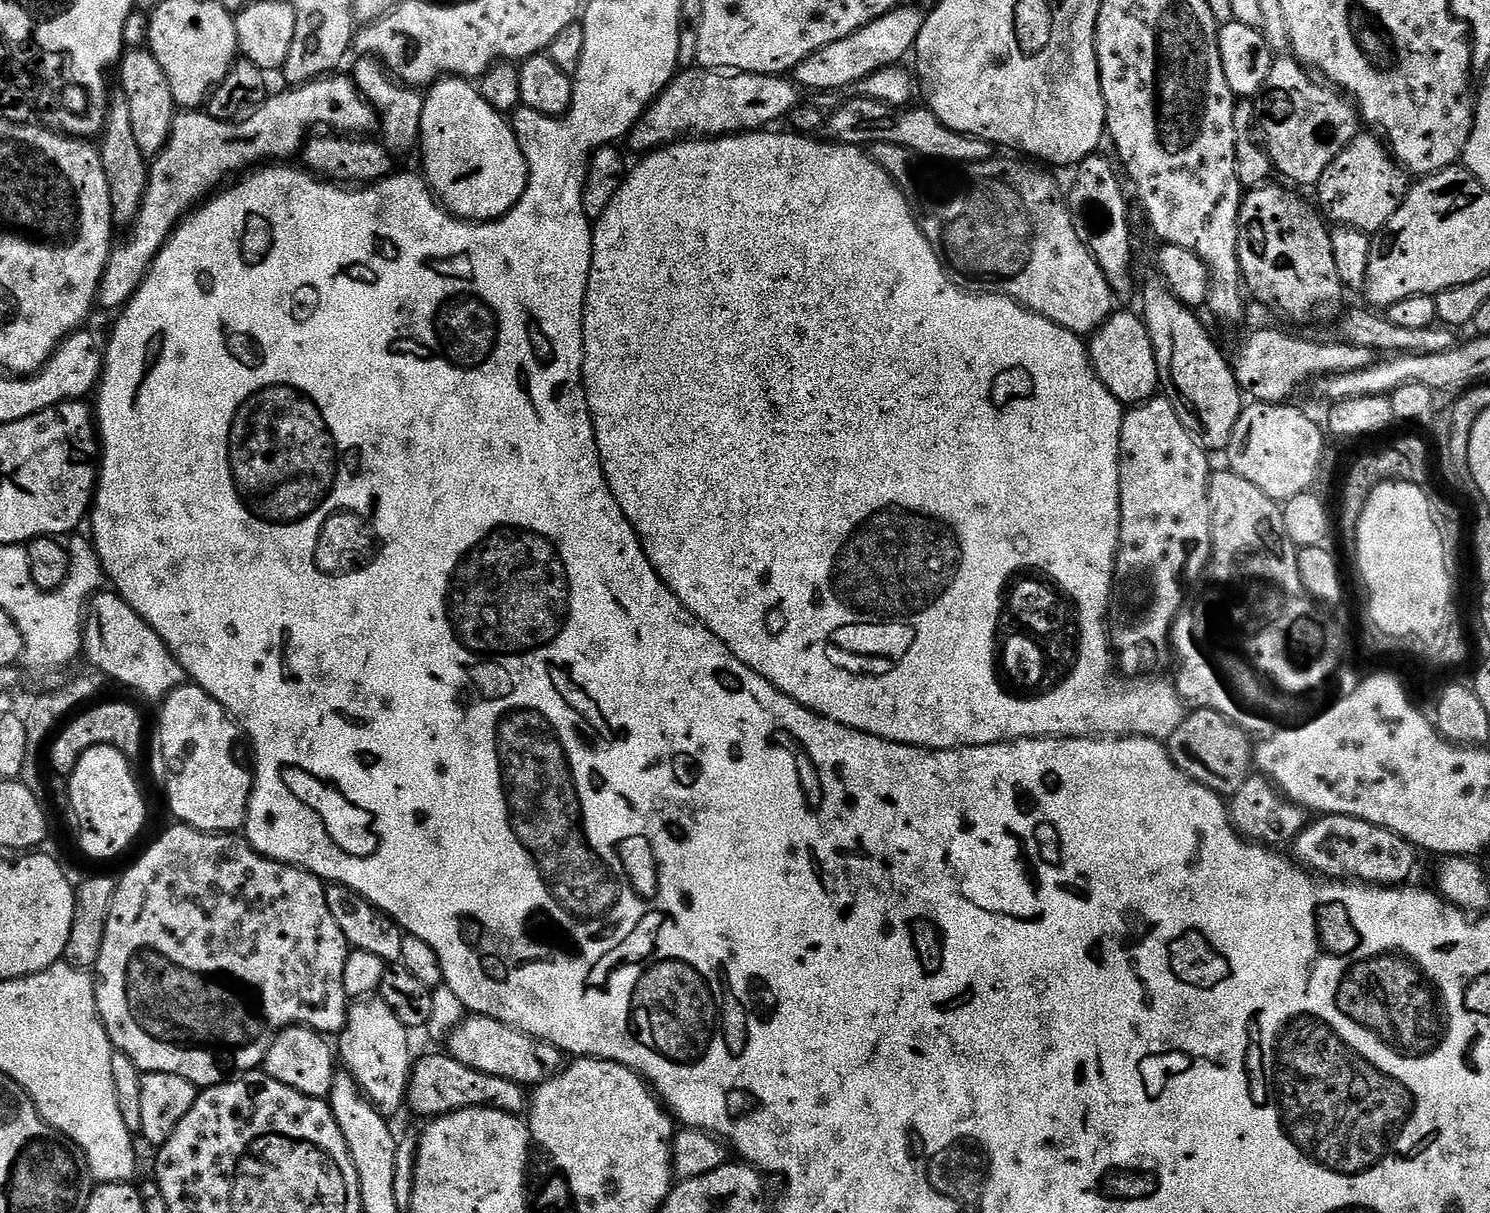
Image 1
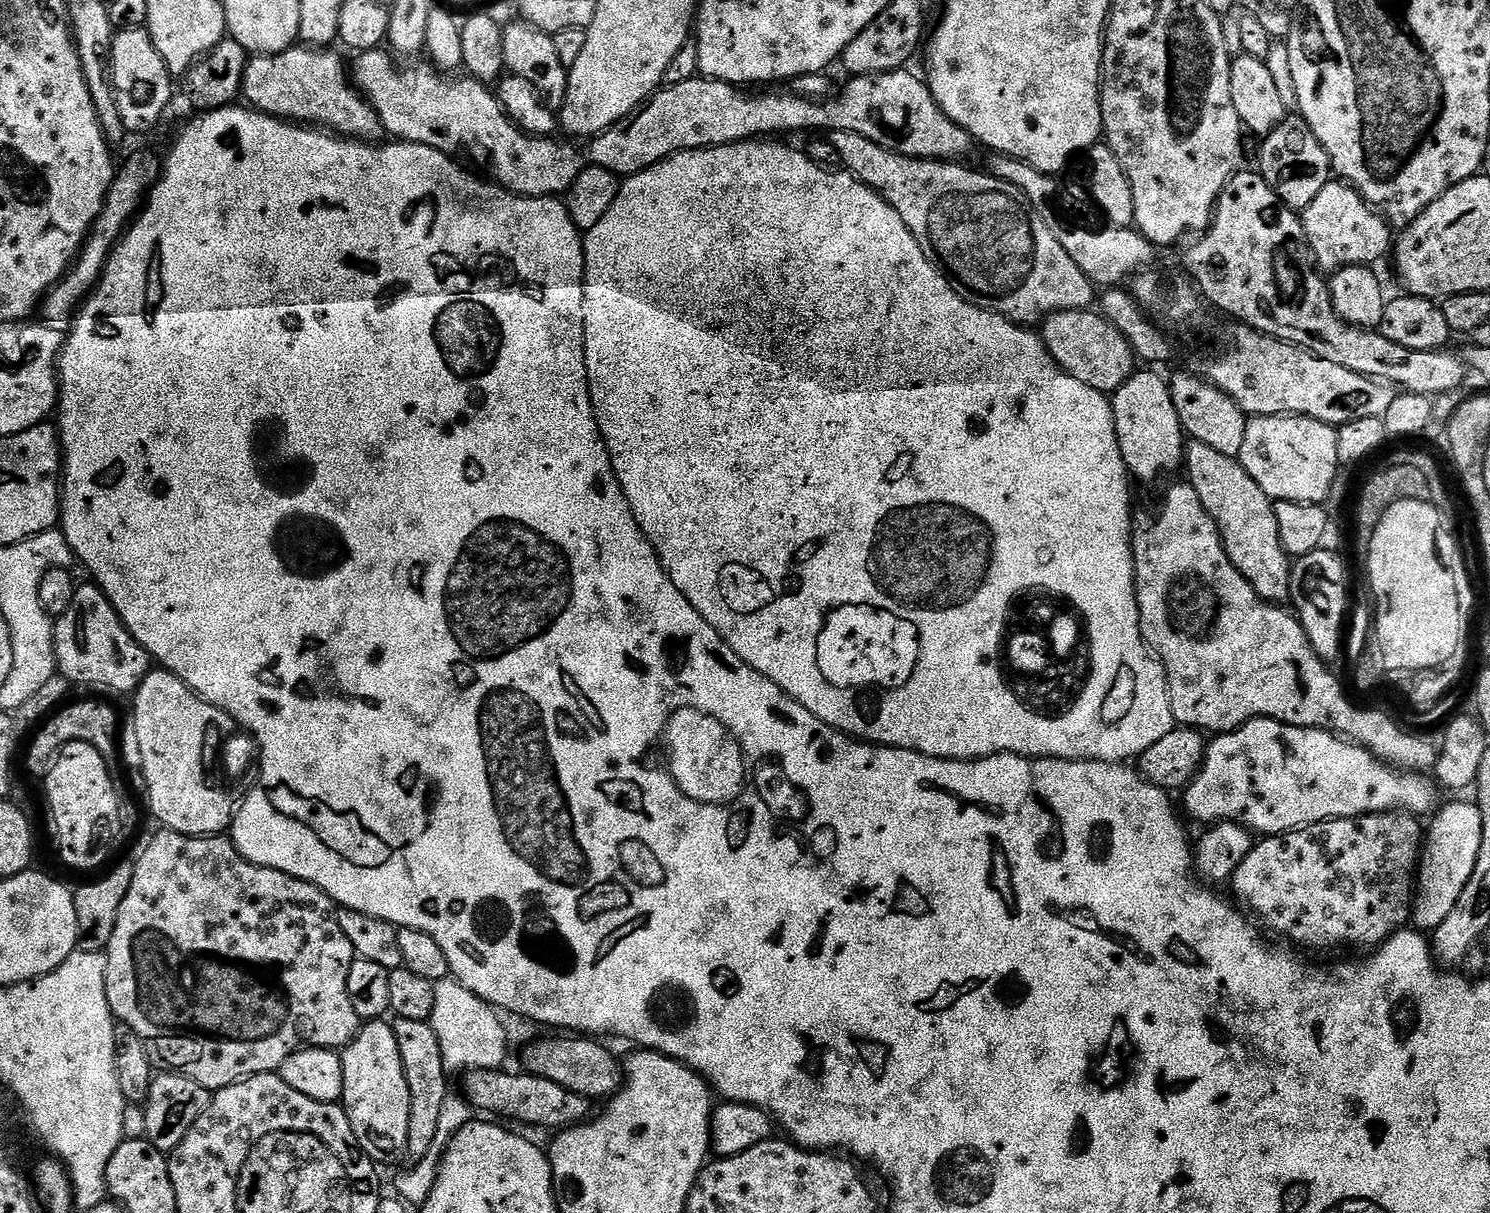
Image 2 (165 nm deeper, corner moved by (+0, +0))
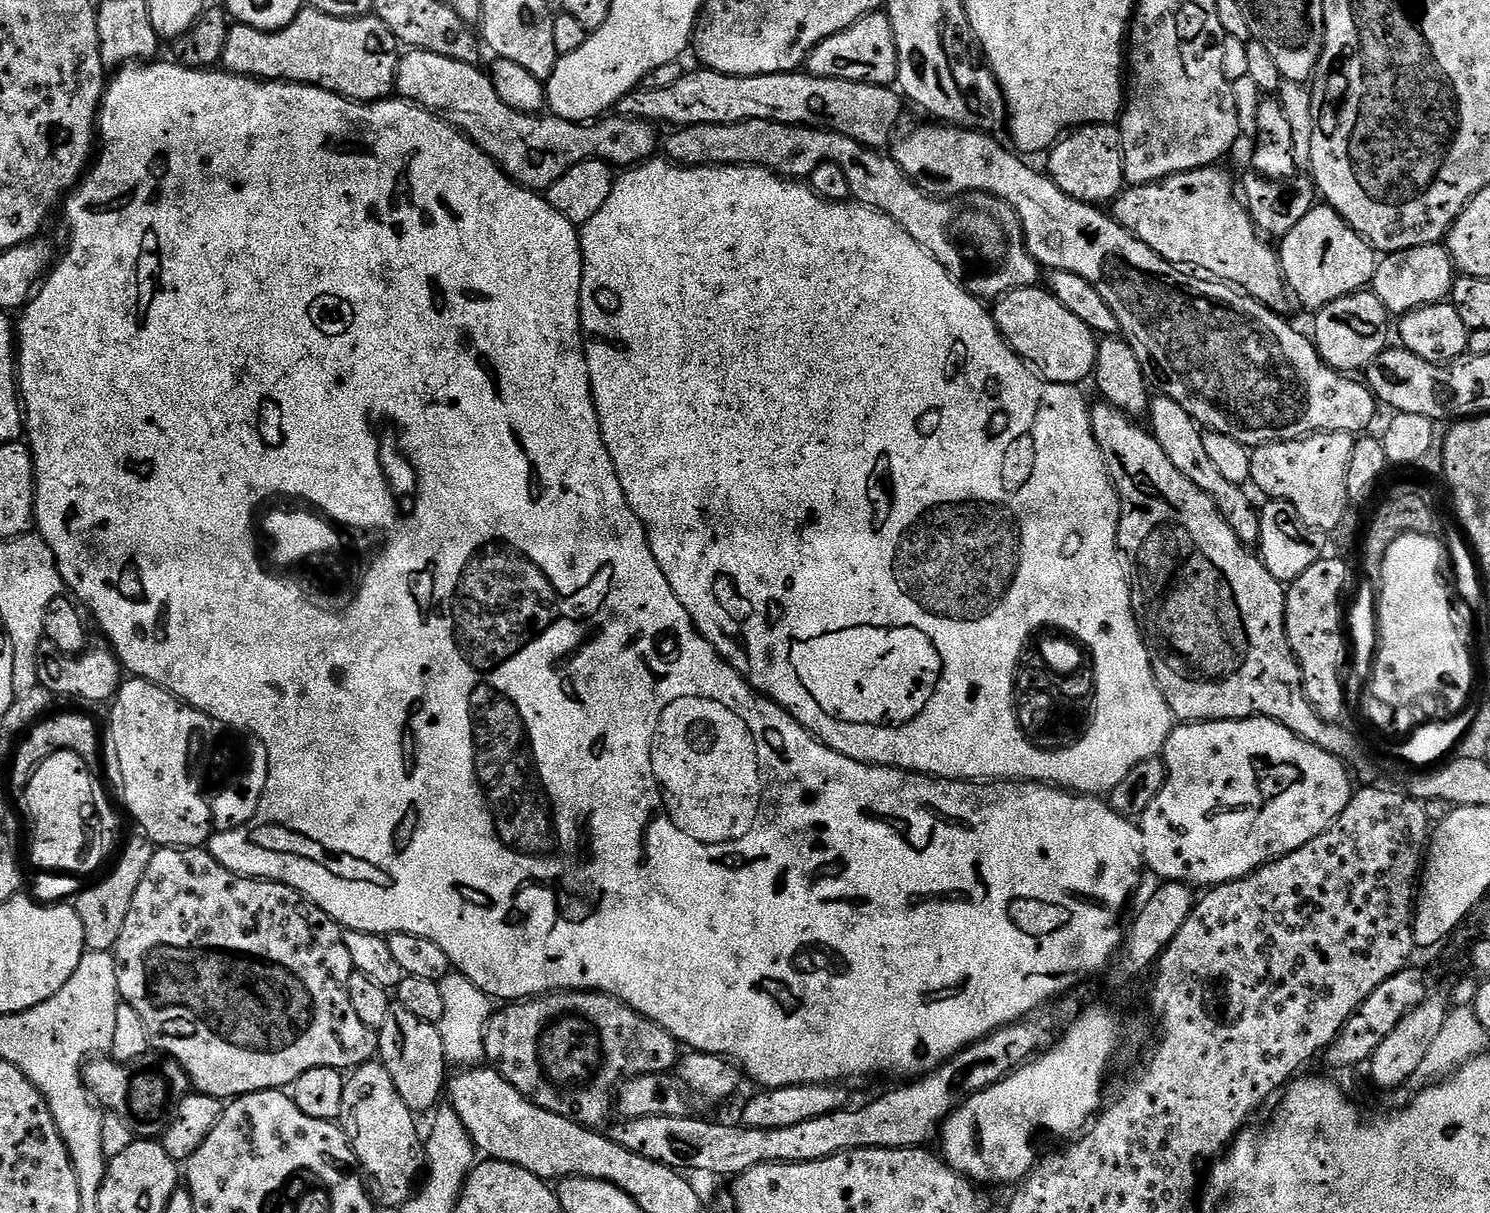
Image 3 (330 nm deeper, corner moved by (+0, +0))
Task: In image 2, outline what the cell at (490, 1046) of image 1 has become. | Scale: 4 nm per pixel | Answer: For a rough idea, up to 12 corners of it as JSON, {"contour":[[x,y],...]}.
{"contour":[[592,1038],[548,1040],[527,1071],[589,1101],[607,1101],[622,1064]]}

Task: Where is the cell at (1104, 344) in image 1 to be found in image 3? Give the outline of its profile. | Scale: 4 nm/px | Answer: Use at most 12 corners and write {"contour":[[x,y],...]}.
{"contour":[[1047,287],[1007,292],[994,319],[1045,380],[1095,373],[1097,333]]}

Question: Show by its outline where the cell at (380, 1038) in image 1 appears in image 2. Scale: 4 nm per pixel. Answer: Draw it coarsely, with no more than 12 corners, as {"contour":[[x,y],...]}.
{"contour":[[383,1019],[343,1049],[342,1107],[381,1165],[403,1157],[410,1086]]}

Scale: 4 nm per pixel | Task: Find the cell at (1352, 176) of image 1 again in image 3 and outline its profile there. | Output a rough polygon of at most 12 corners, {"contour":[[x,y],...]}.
{"contour":[[1333,208],[1279,241],[1311,310],[1371,285],[1378,253]]}

